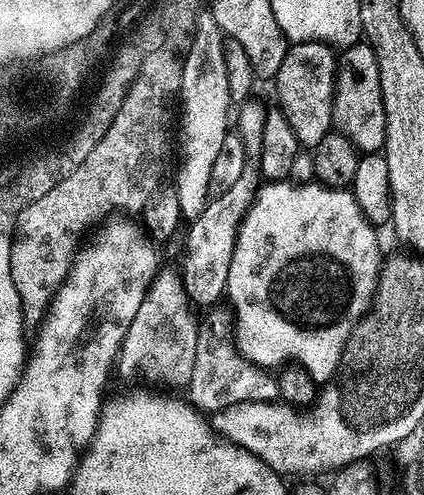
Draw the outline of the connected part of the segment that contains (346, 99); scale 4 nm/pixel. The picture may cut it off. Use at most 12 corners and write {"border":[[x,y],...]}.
{"border":[[367,42],[339,52],[332,122],[357,152],[386,137],[378,61]]}

